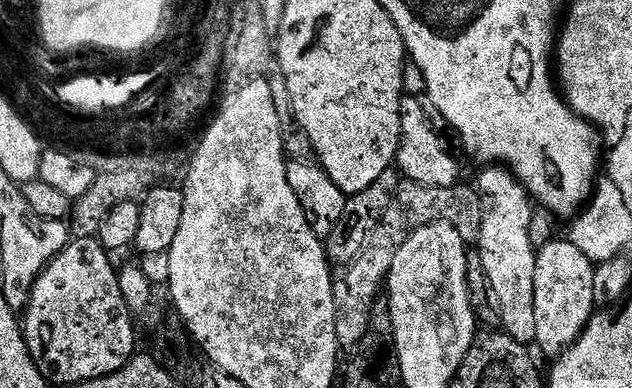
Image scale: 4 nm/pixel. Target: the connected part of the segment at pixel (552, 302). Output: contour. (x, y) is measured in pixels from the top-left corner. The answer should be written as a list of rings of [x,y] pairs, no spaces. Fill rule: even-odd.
[[[570,240],[563,242],[547,242],[538,247],[535,256],[535,283],[533,284],[533,309],[537,320],[537,336],[534,340],[536,347],[540,346],[551,360],[558,359],[583,334],[589,324],[591,315],[597,307],[593,296],[593,280],[596,263],[574,246]]]

